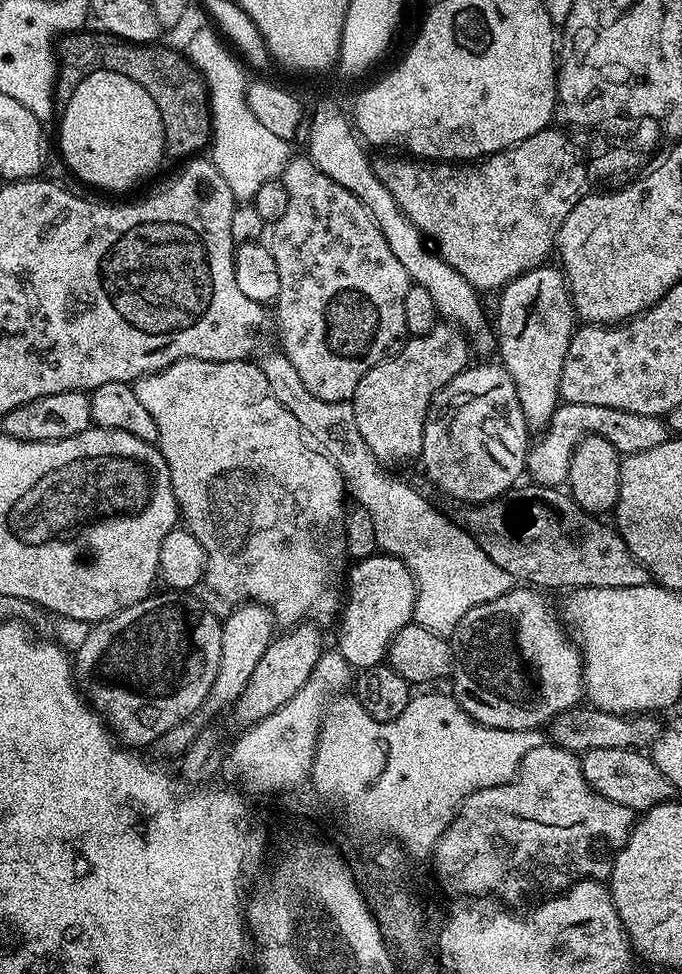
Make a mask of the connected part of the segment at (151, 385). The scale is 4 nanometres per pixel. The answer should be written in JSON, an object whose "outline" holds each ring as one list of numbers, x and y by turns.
{"outline":[[186,358,166,366,160,372,152,372,149,376,141,376,135,381,134,387,138,394,138,402,148,411,158,425,158,447,166,458,166,466,170,466,170,480,174,486,176,504,180,508,182,524,190,535,201,543,207,560,206,584,213,588,215,595,225,602,247,602,260,604,268,608,273,617,284,626,296,626,301,622,311,622,317,626,325,626,337,619,342,608,342,593,346,588,346,553,348,551,345,540,344,500,346,489,344,475,329,456,324,455,319,448,313,446,304,428,272,396,272,387,266,378,263,367,259,363,252,364,251,359,235,360,234,362,214,362,213,360,199,360]]}

